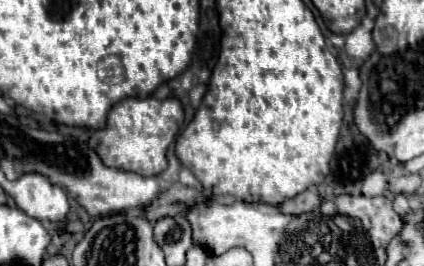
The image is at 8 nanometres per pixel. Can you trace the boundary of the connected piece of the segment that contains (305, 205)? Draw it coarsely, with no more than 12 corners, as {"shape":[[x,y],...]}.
{"shape":[[307,189],[277,205],[285,215],[301,215],[317,209],[321,197]]}

